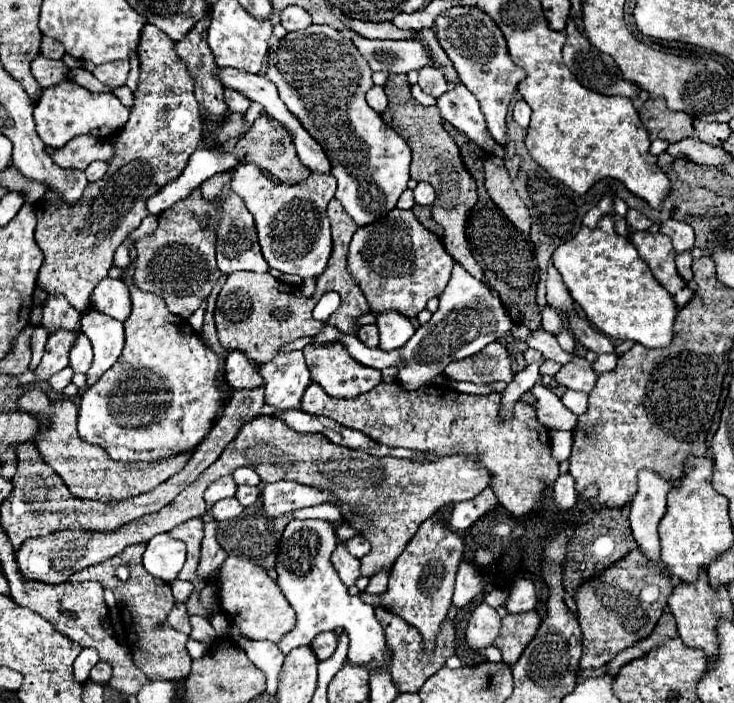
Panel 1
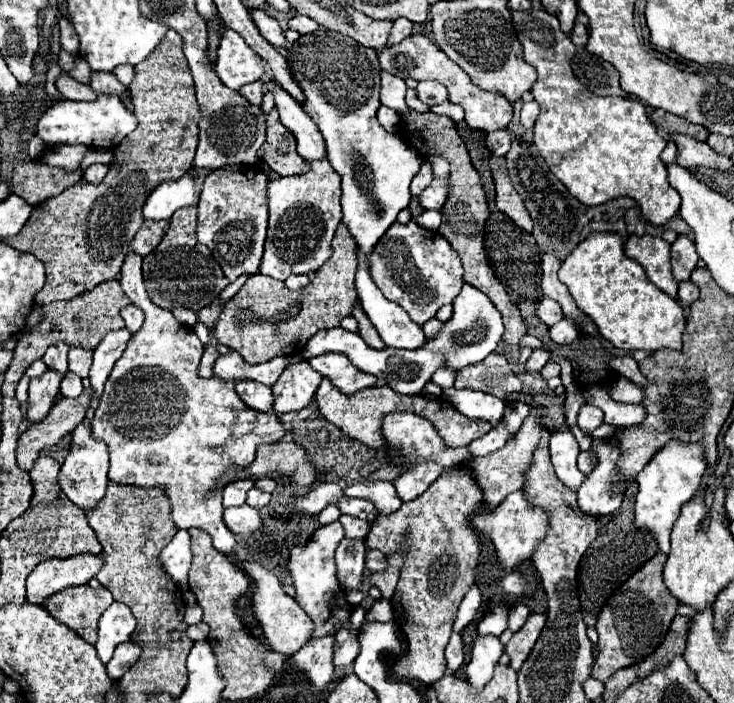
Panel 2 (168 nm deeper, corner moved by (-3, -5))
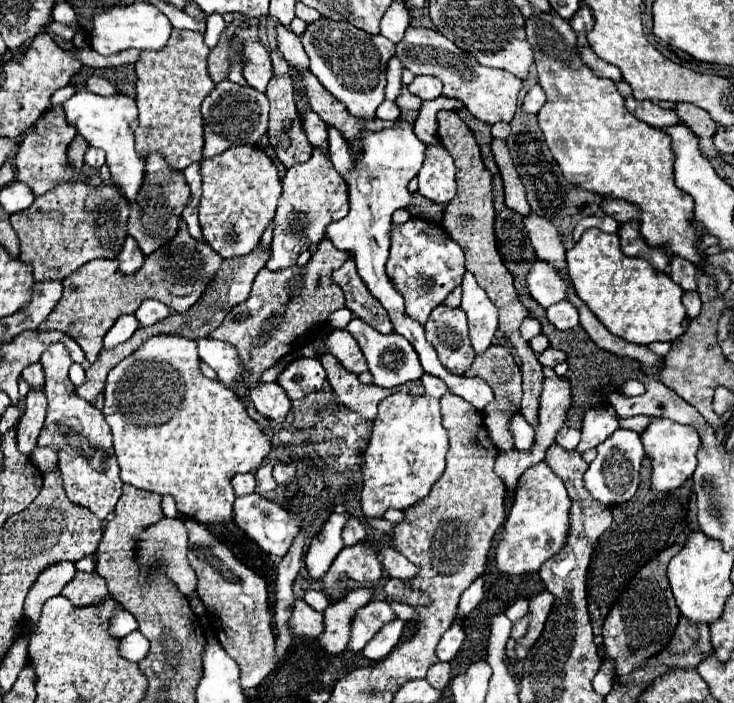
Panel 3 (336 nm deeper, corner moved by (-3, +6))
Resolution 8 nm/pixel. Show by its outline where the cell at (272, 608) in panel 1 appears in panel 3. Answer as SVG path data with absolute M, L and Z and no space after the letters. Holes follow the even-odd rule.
M298 600L292 612L290 630L294 636L308 636L316 638L324 632L324 614L310 608L304 600Z

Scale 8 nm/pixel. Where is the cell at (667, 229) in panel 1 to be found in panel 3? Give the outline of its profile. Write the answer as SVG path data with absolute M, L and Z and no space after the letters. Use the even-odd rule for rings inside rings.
M672 258L670 260L670 278L676 284L680 284L684 288L684 292L696 292L698 290L696 272L698 272L698 268L684 258Z

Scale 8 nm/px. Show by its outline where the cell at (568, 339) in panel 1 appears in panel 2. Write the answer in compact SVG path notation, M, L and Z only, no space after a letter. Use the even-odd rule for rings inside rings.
M562 319L562 321L558 321L556 325L550 327L550 337L558 345L570 345L576 339L576 335L578 335L576 327L570 321L566 321L566 319Z

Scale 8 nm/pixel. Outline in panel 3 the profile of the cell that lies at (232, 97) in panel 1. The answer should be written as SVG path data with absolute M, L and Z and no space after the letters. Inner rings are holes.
M246 40L242 52L244 52L242 74L248 86L264 92L266 84L272 78L272 62L268 48L260 40Z

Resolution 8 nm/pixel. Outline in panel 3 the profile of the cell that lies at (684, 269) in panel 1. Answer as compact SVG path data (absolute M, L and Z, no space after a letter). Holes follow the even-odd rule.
M686 292L684 298L682 298L682 302L684 302L684 306L686 306L686 312L688 312L688 318L690 318L690 320L700 314L700 296L698 296L696 292L692 292L692 294Z

